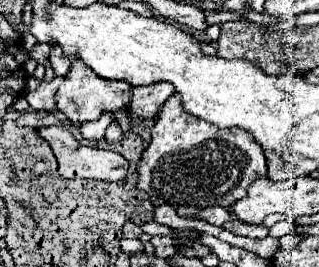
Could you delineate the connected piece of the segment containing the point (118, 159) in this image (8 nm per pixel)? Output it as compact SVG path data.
M41 127L37 131L53 149L57 161L59 161L59 173L65 179L101 179L101 181L121 181L127 175L127 159L115 151L99 149L93 145L79 143L69 129L63 127Z

